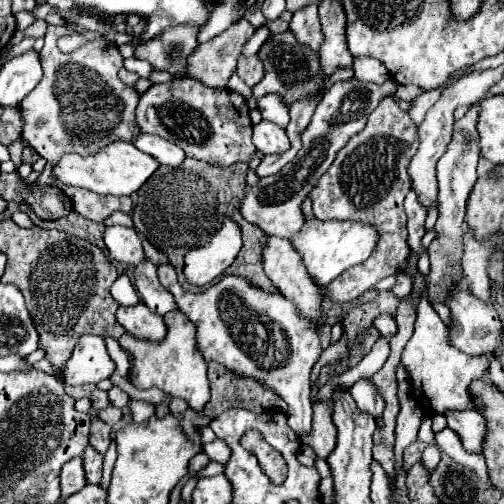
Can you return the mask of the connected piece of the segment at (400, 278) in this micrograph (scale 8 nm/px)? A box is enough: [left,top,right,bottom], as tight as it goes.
[392,272,412,298]

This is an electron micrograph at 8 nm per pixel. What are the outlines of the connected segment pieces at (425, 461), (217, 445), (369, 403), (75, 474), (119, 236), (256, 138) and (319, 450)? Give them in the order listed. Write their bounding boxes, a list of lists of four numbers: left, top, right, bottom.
[[422,446,441,474],[204,440,230,464],[350,378,386,414],[60,456,86,498],[104,226,144,266],[252,120,290,154],[302,402,336,458]]

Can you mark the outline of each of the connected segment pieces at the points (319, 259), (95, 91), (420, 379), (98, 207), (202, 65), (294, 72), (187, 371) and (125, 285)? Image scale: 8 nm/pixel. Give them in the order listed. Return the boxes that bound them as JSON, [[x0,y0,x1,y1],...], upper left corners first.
[[292,218,378,286],[20,26,140,186],[402,288,488,414],[62,186,132,222],[188,18,254,88],[252,32,324,106],[120,312,210,412],[110,274,139,306]]

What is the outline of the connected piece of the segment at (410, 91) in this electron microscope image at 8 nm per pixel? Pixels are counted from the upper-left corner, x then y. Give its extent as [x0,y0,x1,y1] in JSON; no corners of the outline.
[396,84,422,102]

